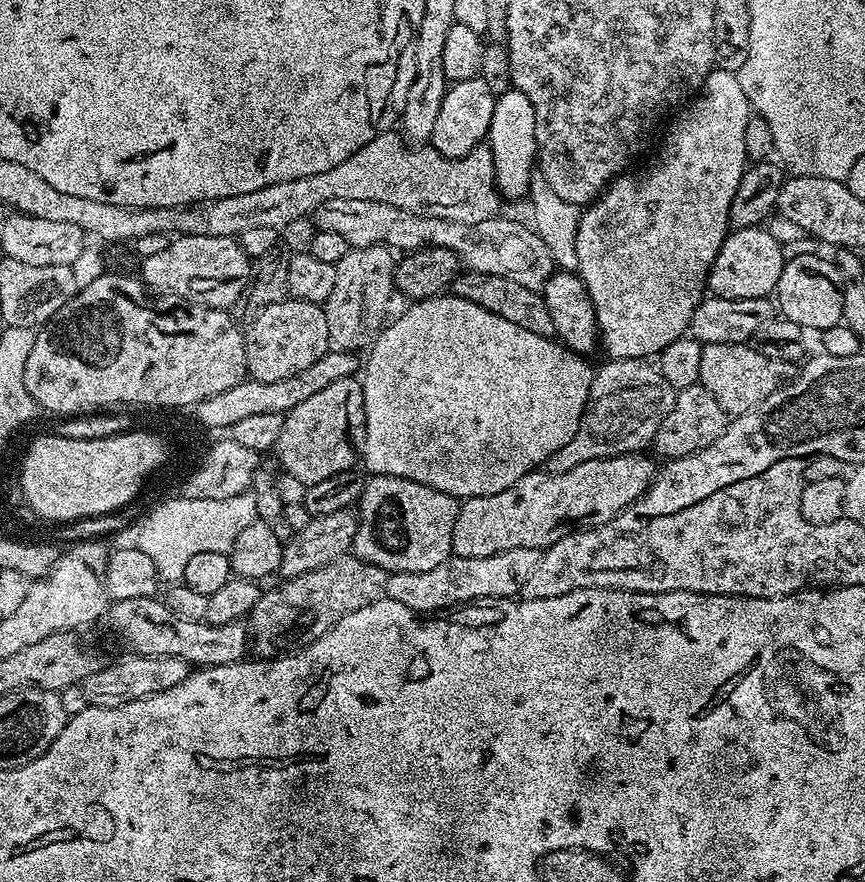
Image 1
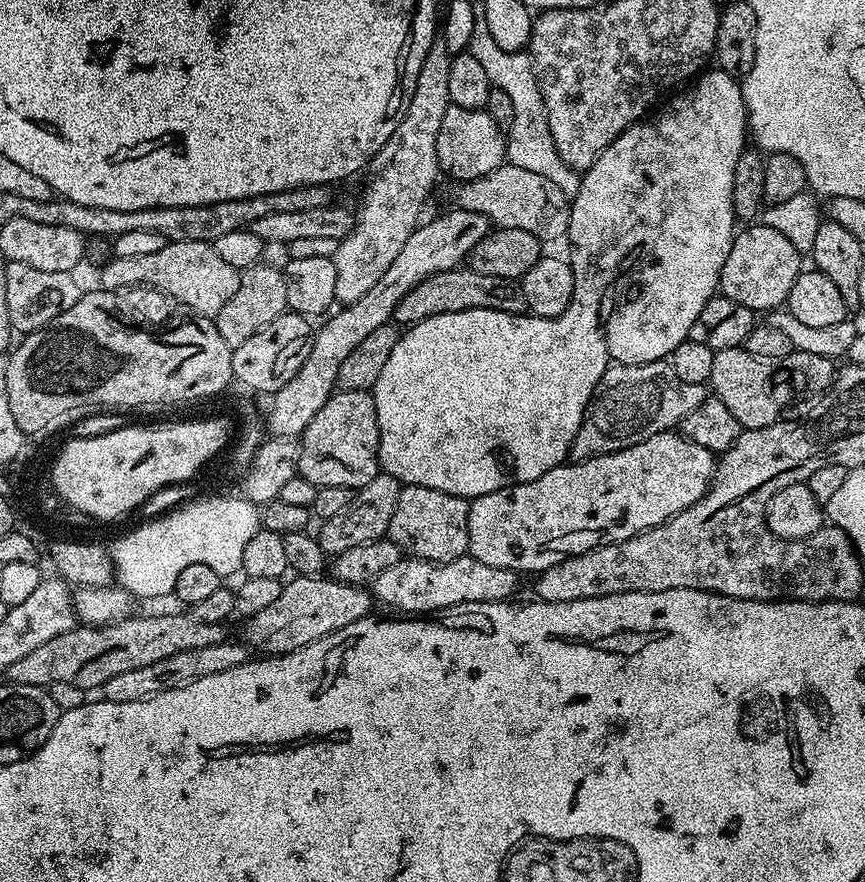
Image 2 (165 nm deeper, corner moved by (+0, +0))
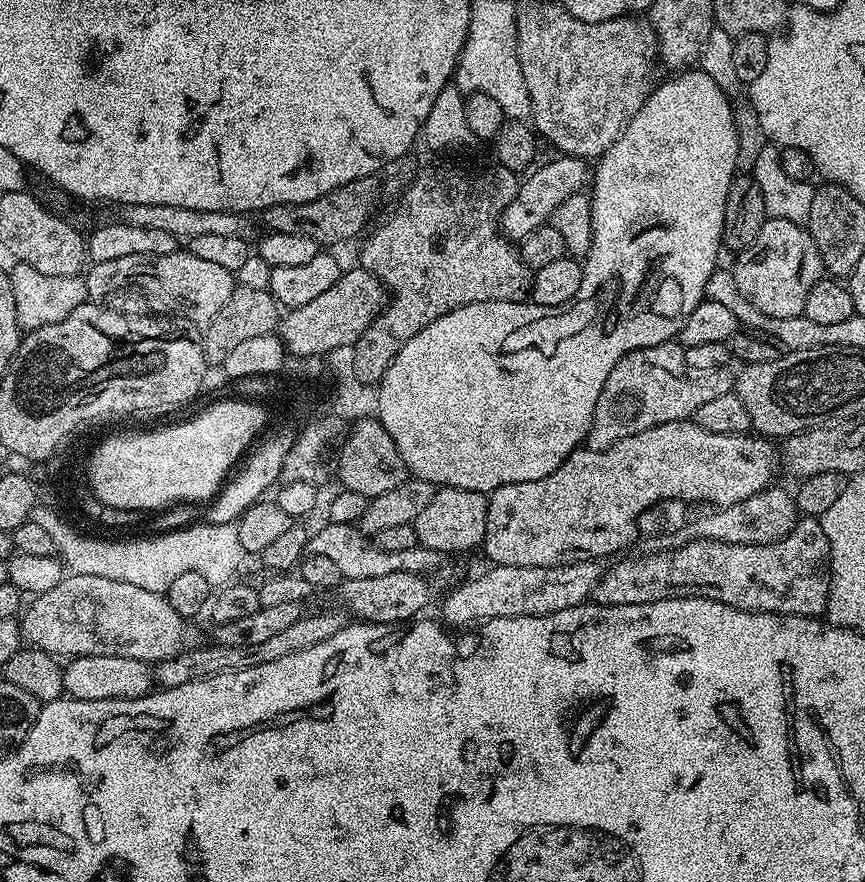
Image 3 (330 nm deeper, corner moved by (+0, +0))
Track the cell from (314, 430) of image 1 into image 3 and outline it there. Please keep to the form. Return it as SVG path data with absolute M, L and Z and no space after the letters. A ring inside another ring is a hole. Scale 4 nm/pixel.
M379 419L356 420L347 429L339 448L340 461L337 462L336 468L334 464L334 476L340 479L341 489L371 498L378 494L386 494L386 490L395 490L402 486L402 482L410 479L408 467L398 454L398 446L394 446L394 438L386 434Z

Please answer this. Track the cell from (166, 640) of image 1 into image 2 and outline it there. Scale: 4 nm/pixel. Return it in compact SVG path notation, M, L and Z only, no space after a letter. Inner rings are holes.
M293 575L291 579L289 584L281 587L276 601L266 606L266 610L258 610L258 614L245 623L248 625L244 628L242 640L249 649L256 651L257 648L260 651L257 653L281 656L310 646L310 642L342 630L342 626L350 626L350 622L358 622L373 611L374 597L367 587L344 584L323 575Z

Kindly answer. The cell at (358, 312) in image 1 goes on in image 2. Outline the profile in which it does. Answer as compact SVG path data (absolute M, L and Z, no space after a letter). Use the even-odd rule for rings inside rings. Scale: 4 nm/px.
M437 38L432 41L430 50L426 54L426 62L422 62L422 70L418 70L418 82L414 86L414 94L410 98L410 106L406 106L406 114L402 122L398 122L398 130L390 134L390 138L378 150L378 154L368 165L366 177L368 185L364 188L364 197L360 200L360 209L355 209L356 225L350 230L350 234L340 241L338 250L334 257L336 269L338 270L334 294L341 305L353 304L362 298L374 285L378 278L386 274L386 269L394 258L406 246L406 238L418 226L416 215L424 208L424 203L428 200L428 195L432 192L432 187L436 184L436 176L441 175L438 162L438 154L435 153L438 143L438 132L442 127L442 118L445 117L446 110L452 104L450 98L450 62L452 56L449 55L442 39Z

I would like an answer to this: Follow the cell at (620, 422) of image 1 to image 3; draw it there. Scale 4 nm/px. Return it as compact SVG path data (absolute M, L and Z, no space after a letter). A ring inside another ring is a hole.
M669 342L634 350L620 359L614 366L614 370L610 370L610 378L606 378L606 386L602 386L602 394L598 394L598 402L594 406L592 415L592 425L588 431L587 447L601 452L622 442L622 438L642 434L642 430L650 430L666 422L695 417L698 406L733 391L734 376L727 367L714 370L691 369L687 365L684 351L685 349L679 343Z

